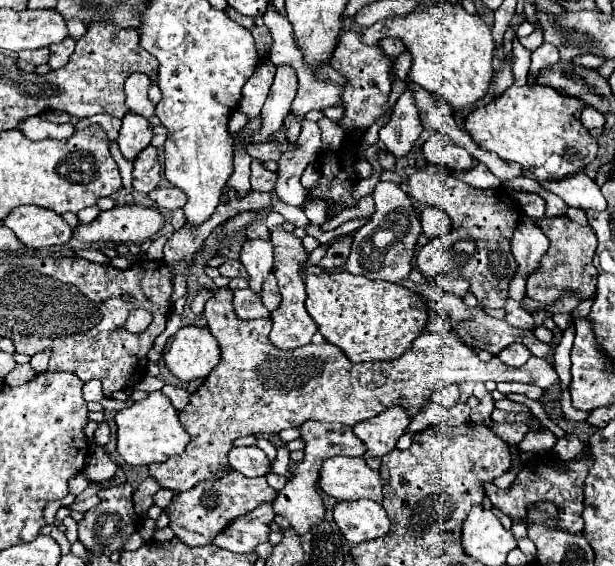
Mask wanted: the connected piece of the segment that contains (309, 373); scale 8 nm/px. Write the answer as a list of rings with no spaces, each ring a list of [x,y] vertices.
[[[218,288],[216,292],[214,292],[214,296],[206,302],[206,308],[204,308],[204,316],[206,316],[206,320],[208,320],[208,328],[210,328],[210,332],[214,334],[214,338],[218,340],[218,344],[220,344],[220,348],[222,348],[222,360],[220,360],[220,364],[210,372],[210,376],[204,380],[204,384],[190,396],[190,402],[186,404],[186,408],[180,412],[180,422],[182,422],[182,426],[186,428],[186,432],[192,436],[192,440],[190,440],[190,444],[186,446],[186,450],[182,452],[182,454],[178,454],[178,456],[174,456],[174,458],[170,458],[170,460],[166,460],[164,462],[164,466],[160,466],[160,464],[150,464],[148,466],[148,470],[150,470],[150,476],[160,484],[160,488],[168,488],[168,490],[174,490],[174,492],[186,492],[186,490],[190,490],[190,488],[194,488],[196,484],[200,484],[200,482],[206,482],[206,480],[220,480],[222,476],[224,476],[224,472],[230,472],[230,464],[228,464],[228,452],[234,448],[234,440],[236,438],[240,438],[240,436],[250,436],[250,434],[264,434],[264,432],[272,432],[272,434],[278,434],[280,430],[284,430],[284,428],[298,428],[300,424],[304,424],[306,420],[318,420],[318,422],[340,422],[340,424],[346,424],[346,426],[354,426],[354,424],[358,424],[358,422],[364,422],[364,420],[370,420],[370,418],[374,418],[374,416],[378,416],[378,414],[382,414],[386,408],[392,408],[392,406],[400,406],[400,408],[404,408],[406,410],[406,414],[410,416],[410,418],[414,418],[424,406],[426,406],[426,402],[430,400],[430,396],[432,396],[432,392],[434,390],[438,390],[438,388],[444,388],[444,386],[450,386],[450,384],[460,384],[460,382],[466,382],[466,380],[472,380],[472,382],[488,382],[488,380],[494,380],[494,382],[526,382],[526,384],[534,384],[534,386],[540,386],[540,388],[550,388],[556,380],[558,380],[558,374],[554,372],[554,368],[546,362],[546,360],[542,360],[542,358],[536,358],[536,356],[532,356],[524,366],[520,366],[520,368],[512,368],[512,366],[506,366],[506,364],[502,364],[496,356],[486,364],[486,362],[482,362],[478,356],[474,356],[474,352],[468,348],[468,346],[464,346],[458,338],[454,338],[450,332],[436,332],[436,334],[420,334],[416,340],[414,340],[414,346],[404,354],[404,356],[400,356],[400,358],[394,358],[394,360],[388,360],[388,362],[360,362],[360,364],[354,364],[354,362],[350,362],[334,344],[328,344],[328,342],[310,342],[310,344],[306,344],[306,346],[302,346],[302,348],[294,348],[294,350],[290,350],[290,352],[278,352],[278,348],[274,348],[272,344],[270,344],[270,328],[272,328],[272,324],[270,324],[270,320],[264,320],[264,318],[258,318],[258,320],[242,320],[242,318],[238,318],[236,316],[236,312],[234,312],[234,306],[232,306],[232,296],[234,296],[234,292],[230,290],[230,288]]]

